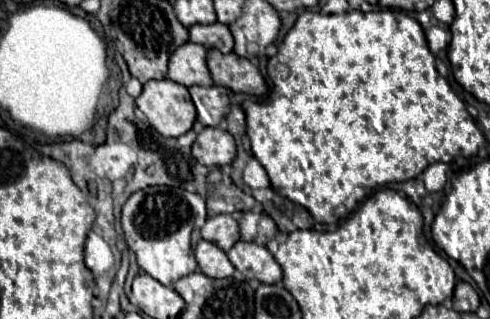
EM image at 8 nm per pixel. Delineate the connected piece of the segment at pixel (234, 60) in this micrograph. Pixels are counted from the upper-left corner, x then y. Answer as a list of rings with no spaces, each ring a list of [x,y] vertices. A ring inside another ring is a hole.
[[[211,49],[207,55],[207,65],[215,85],[223,85],[233,89],[235,93],[263,95],[267,91],[267,83],[261,71],[245,57],[235,53],[223,55],[217,49]]]

